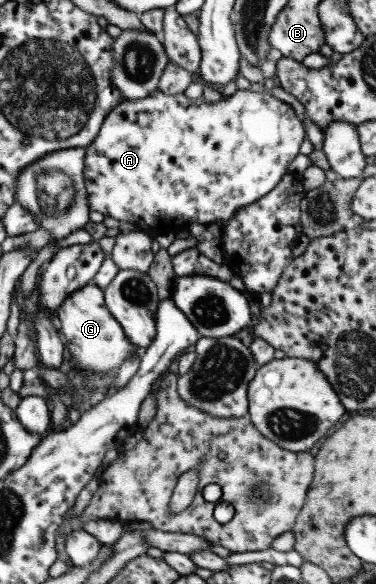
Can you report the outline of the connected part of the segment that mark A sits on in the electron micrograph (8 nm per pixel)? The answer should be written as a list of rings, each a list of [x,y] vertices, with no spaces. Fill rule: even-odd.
[[[237,90],[230,97],[220,98],[214,103],[207,103],[204,97],[198,99],[188,98],[185,93],[178,95],[165,95],[162,91],[154,91],[146,98],[137,101],[123,101],[109,115],[101,126],[97,137],[91,145],[85,149],[84,175],[86,177],[86,191],[88,193],[88,203],[90,212],[97,211],[105,217],[112,217],[123,225],[132,227],[138,232],[144,232],[153,238],[166,233],[188,231],[190,225],[204,225],[215,222],[228,223],[242,207],[258,201],[258,199],[268,195],[280,183],[280,180],[288,171],[288,167],[295,157],[300,154],[300,147],[307,139],[303,123],[298,119],[294,109],[290,105],[283,103],[279,98],[270,93],[255,93],[255,91]]]

